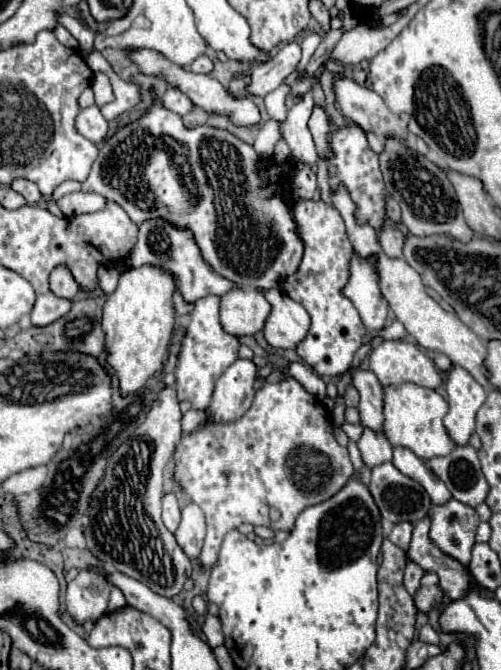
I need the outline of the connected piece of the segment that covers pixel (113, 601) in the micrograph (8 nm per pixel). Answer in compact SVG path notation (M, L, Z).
M117 586L111 590L111 598L109 598L109 610L121 610L125 608L127 602L125 602L125 596L121 594L121 590L117 590Z

